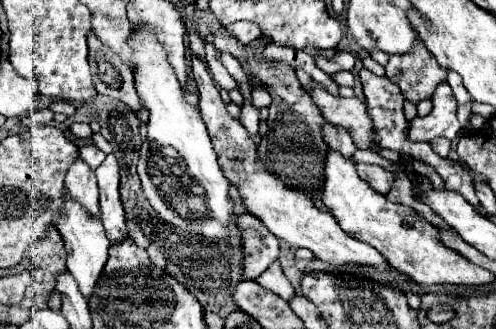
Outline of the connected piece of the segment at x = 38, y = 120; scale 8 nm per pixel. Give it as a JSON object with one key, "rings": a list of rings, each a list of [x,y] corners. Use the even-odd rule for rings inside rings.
{"rings":[[[45,108],[45,110],[35,110],[35,112],[31,112],[29,116],[21,118],[19,124],[21,124],[21,126],[29,126],[29,128],[45,126],[45,124],[53,124],[53,112],[51,112],[49,108]]]}

